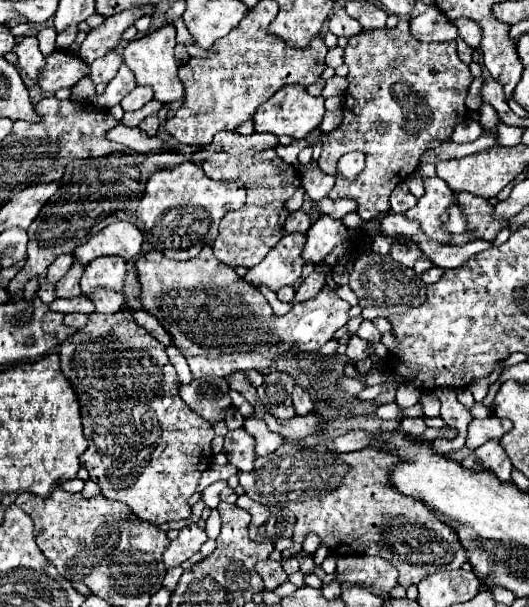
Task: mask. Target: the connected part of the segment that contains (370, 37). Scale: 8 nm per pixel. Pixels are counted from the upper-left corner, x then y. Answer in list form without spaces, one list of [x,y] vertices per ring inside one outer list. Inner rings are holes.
[[[401,18],[399,24],[389,30],[377,30],[377,32],[361,32],[355,38],[349,38],[349,46],[345,48],[345,64],[349,66],[349,88],[345,92],[345,108],[343,108],[343,122],[327,136],[323,144],[323,152],[319,162],[319,168],[325,174],[335,176],[335,186],[329,192],[331,200],[337,198],[349,198],[357,202],[357,212],[361,218],[369,220],[377,216],[379,212],[389,210],[389,196],[395,190],[395,186],[411,176],[423,152],[429,148],[433,140],[449,140],[453,134],[453,128],[467,120],[469,110],[465,106],[467,88],[473,82],[469,74],[469,66],[459,60],[455,42],[419,42],[411,38],[409,34],[409,20]],[[347,152],[365,152],[367,164],[365,170],[359,174],[357,180],[349,182],[337,174],[337,160]]]

